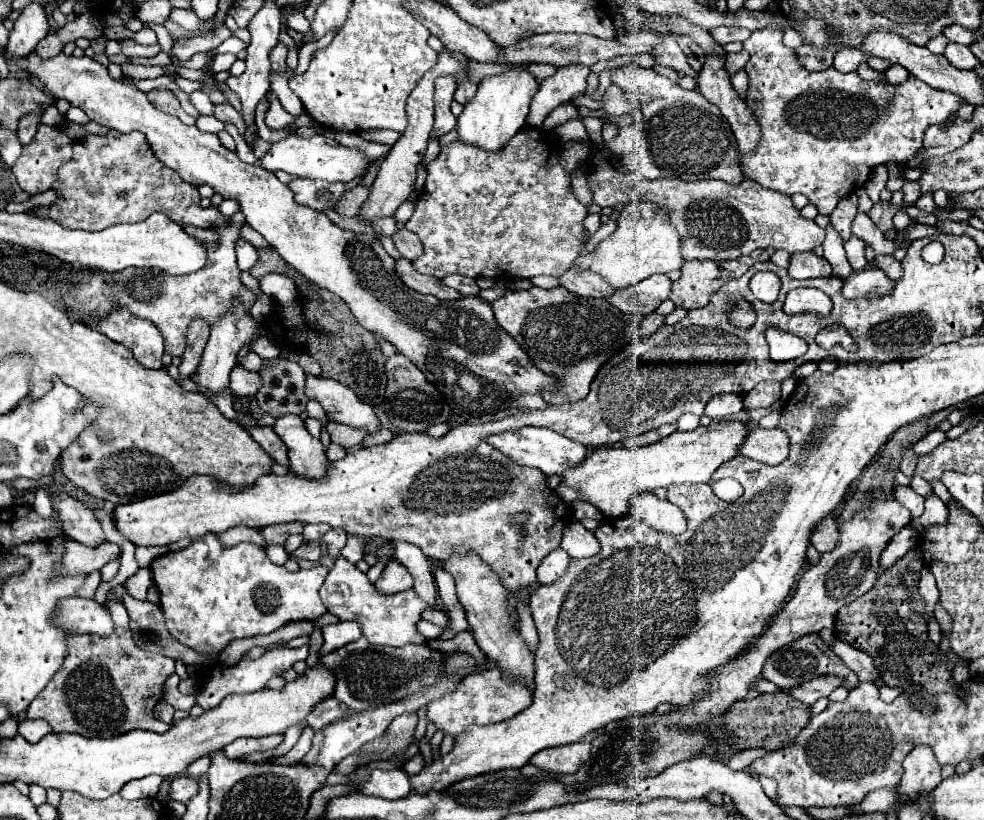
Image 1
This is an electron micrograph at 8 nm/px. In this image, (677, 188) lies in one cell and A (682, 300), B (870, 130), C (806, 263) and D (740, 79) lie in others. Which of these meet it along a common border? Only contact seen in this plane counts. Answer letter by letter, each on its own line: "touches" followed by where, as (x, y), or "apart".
A: touches (716, 259)
B: touches (766, 188)
C: touches (801, 252)
D: apart

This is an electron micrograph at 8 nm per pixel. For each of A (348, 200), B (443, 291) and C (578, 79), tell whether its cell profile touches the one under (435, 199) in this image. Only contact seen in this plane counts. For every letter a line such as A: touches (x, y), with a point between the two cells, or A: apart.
A: apart
B: touches (425, 273)
C: touches (533, 127)

